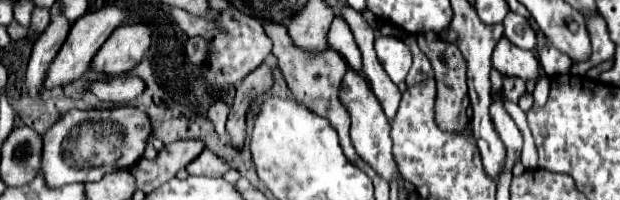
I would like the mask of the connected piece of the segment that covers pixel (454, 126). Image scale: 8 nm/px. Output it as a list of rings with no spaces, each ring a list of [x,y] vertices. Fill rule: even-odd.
[[[419,33],[417,45],[429,57],[435,71],[435,81],[437,81],[435,123],[437,127],[445,133],[463,133],[469,127],[469,117],[465,113],[469,107],[469,95],[467,95],[467,75],[465,75],[467,67],[465,67],[465,59],[461,57],[461,51],[451,43],[439,41],[439,35],[435,33]],[[439,55],[445,55],[445,63],[439,59]]]

